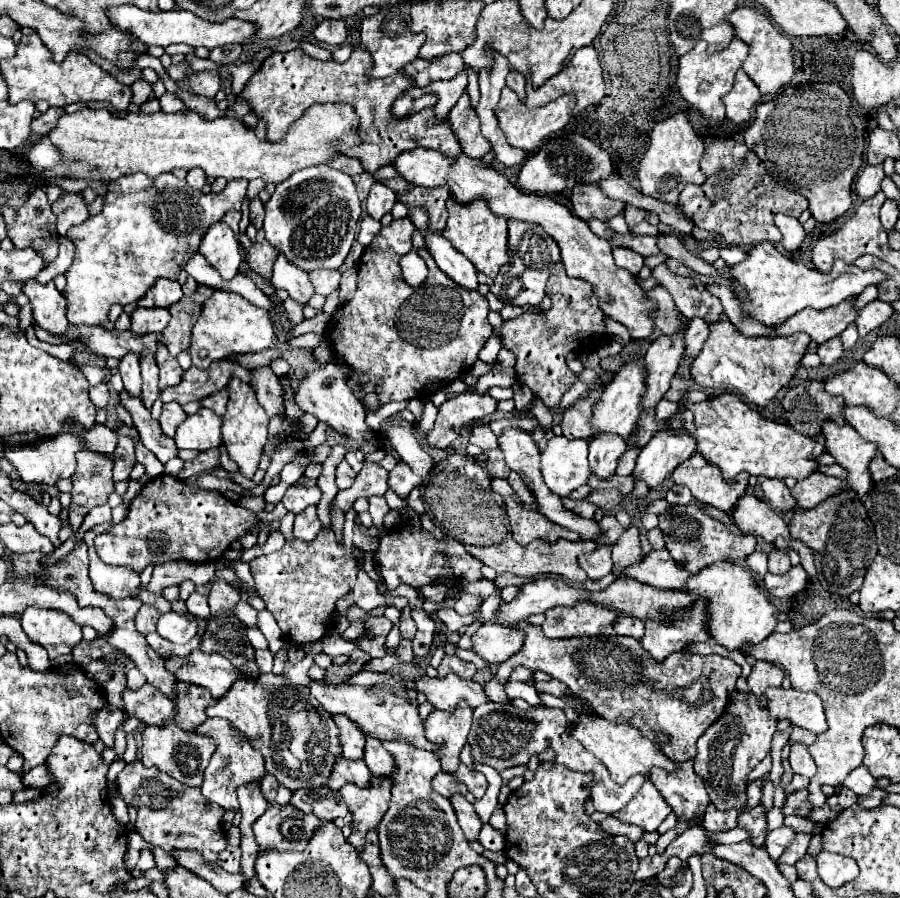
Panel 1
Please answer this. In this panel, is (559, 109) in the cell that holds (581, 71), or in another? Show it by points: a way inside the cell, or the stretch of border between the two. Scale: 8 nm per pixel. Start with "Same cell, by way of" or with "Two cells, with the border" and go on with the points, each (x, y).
Two cells, with the border (525, 101), (530, 108), (533, 108), (545, 106), (549, 101), (557, 100), (564, 94), (576, 95), (576, 107), (574, 108), (573, 115)

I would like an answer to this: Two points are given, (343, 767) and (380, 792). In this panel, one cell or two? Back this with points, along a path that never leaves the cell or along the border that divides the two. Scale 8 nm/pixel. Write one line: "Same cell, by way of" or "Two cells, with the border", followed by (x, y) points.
Two cells, with the border (338, 792), (347, 783), (354, 783), (361, 787), (369, 786), (369, 779), (373, 775)

